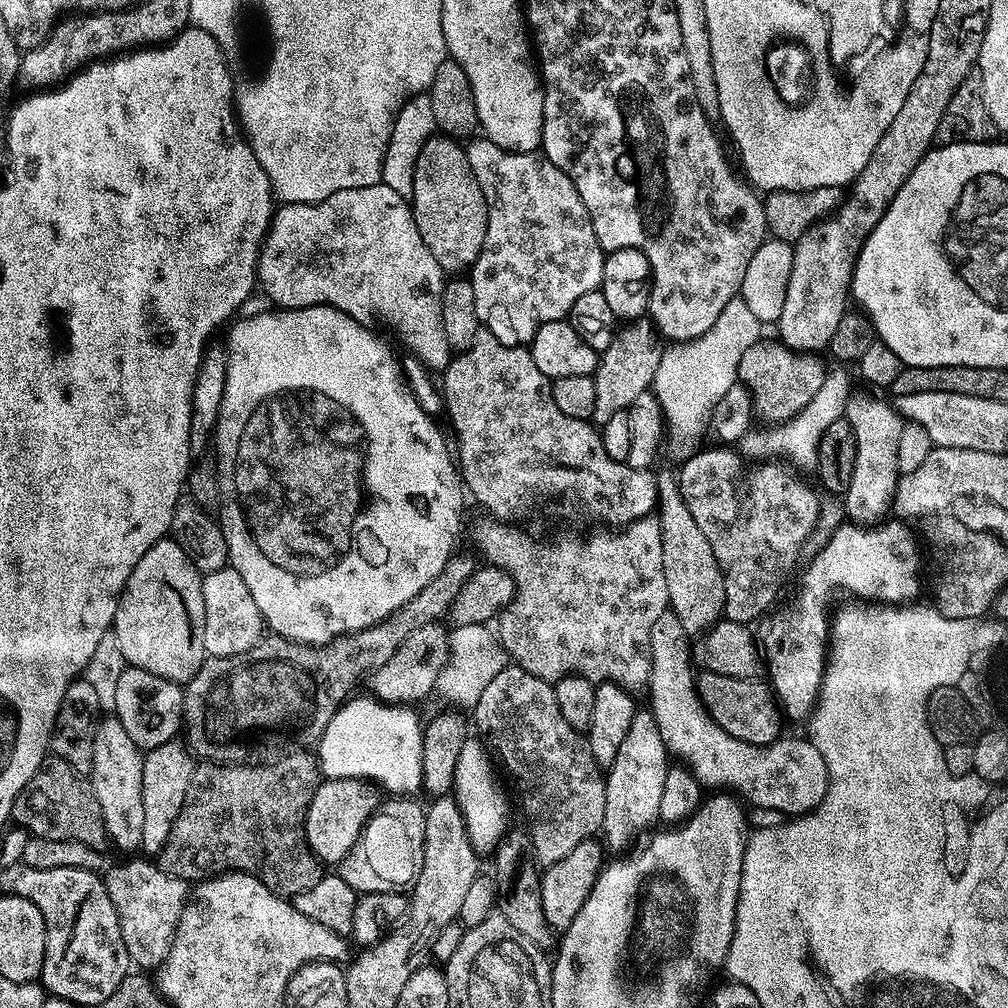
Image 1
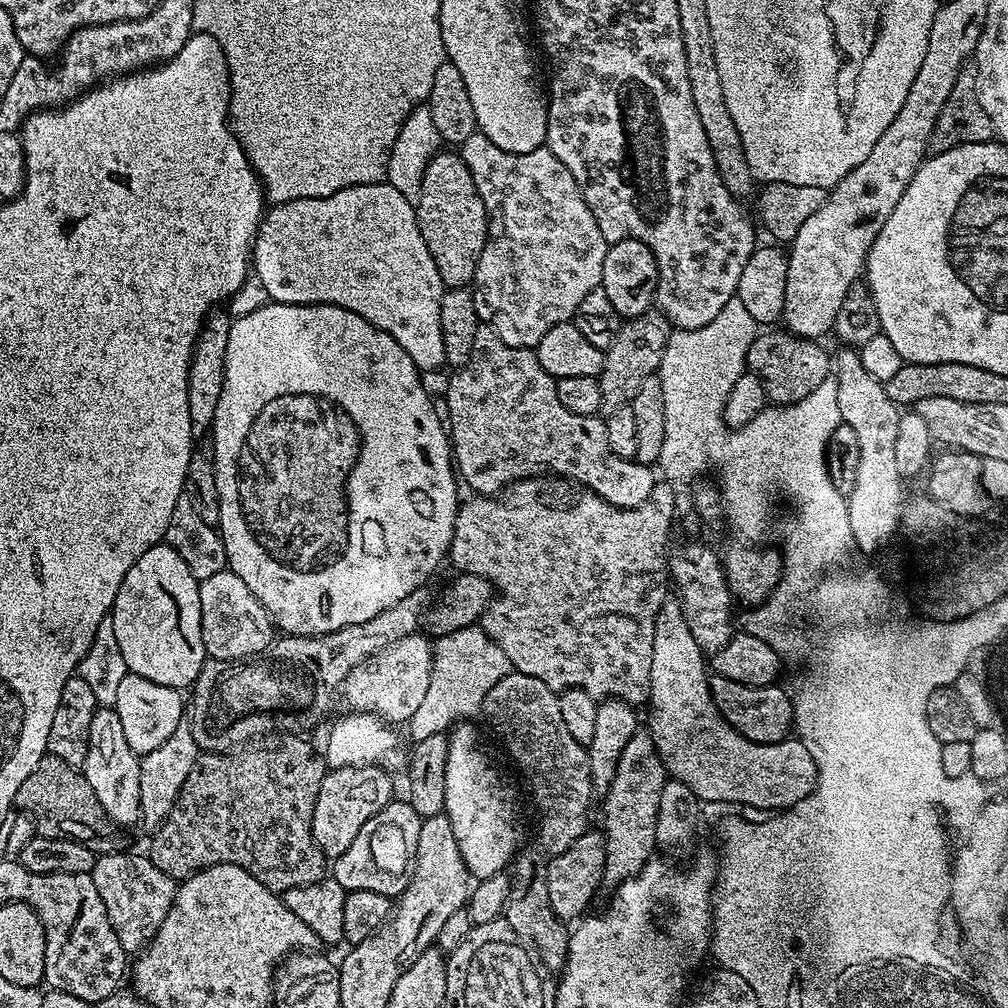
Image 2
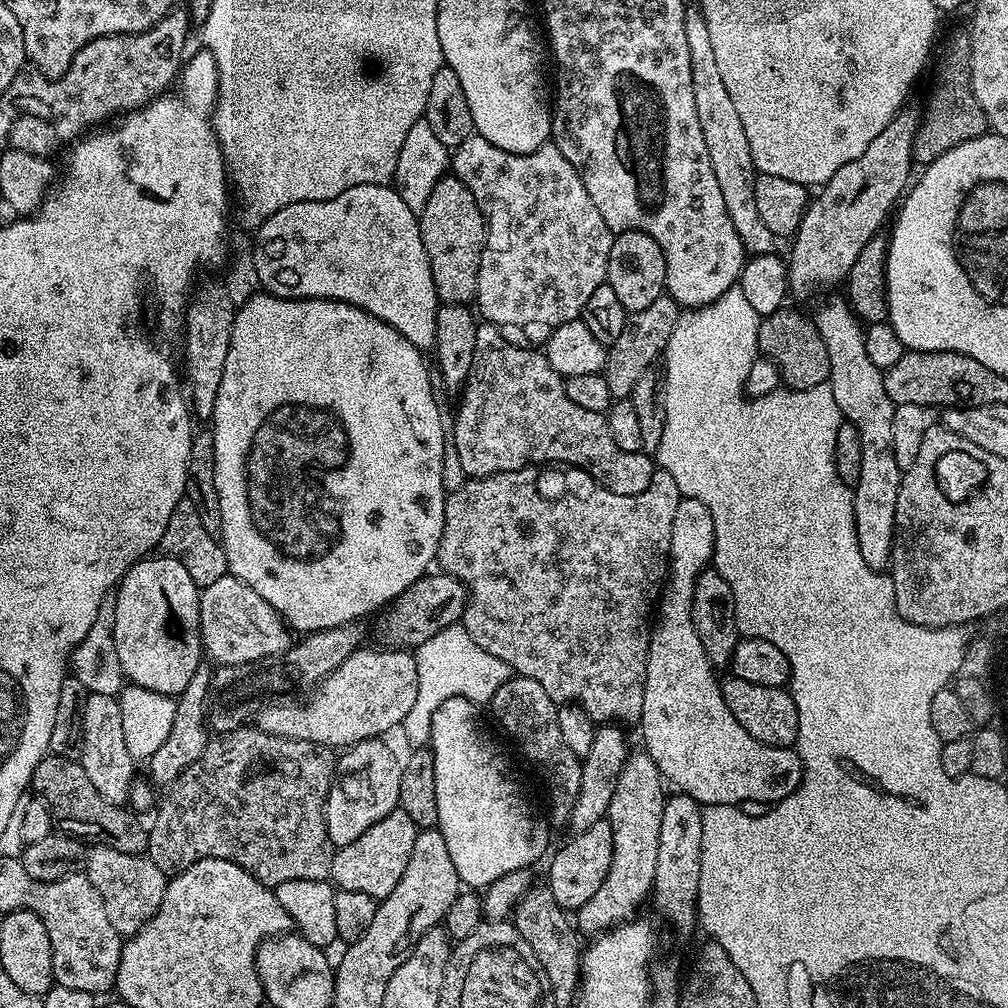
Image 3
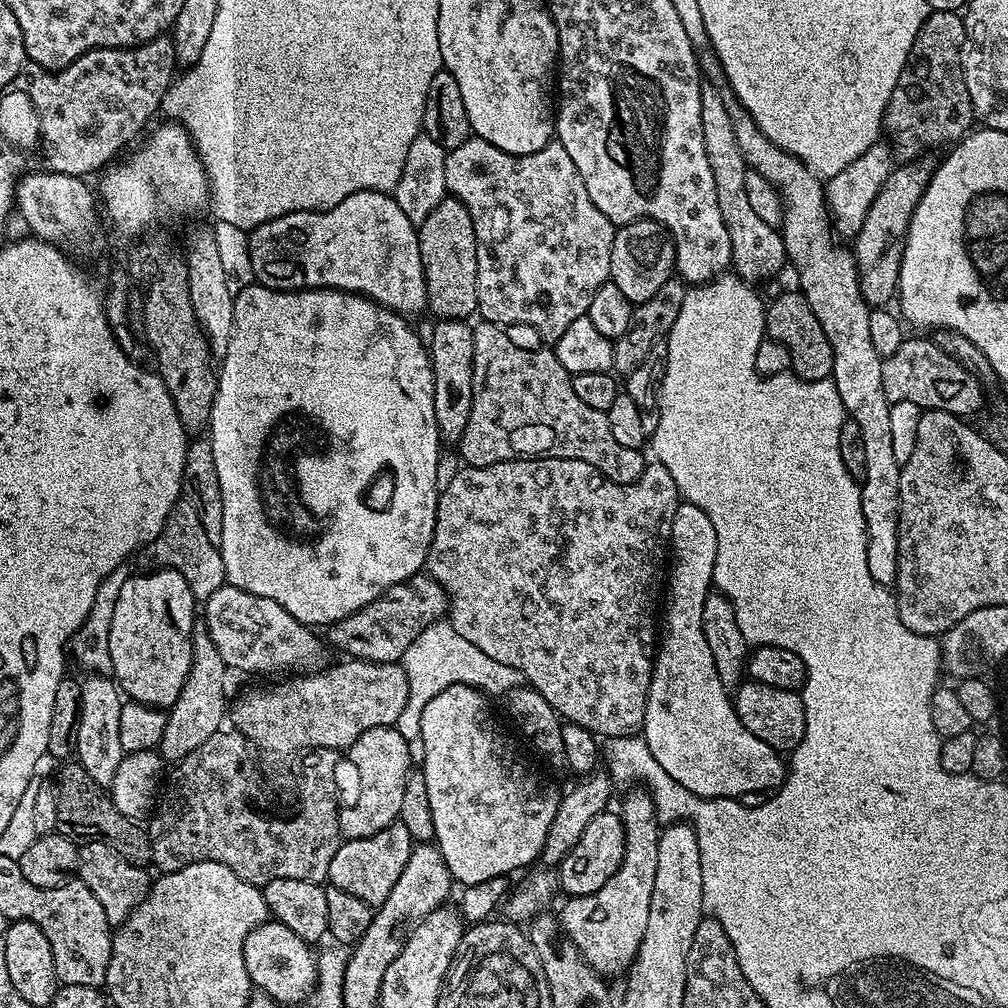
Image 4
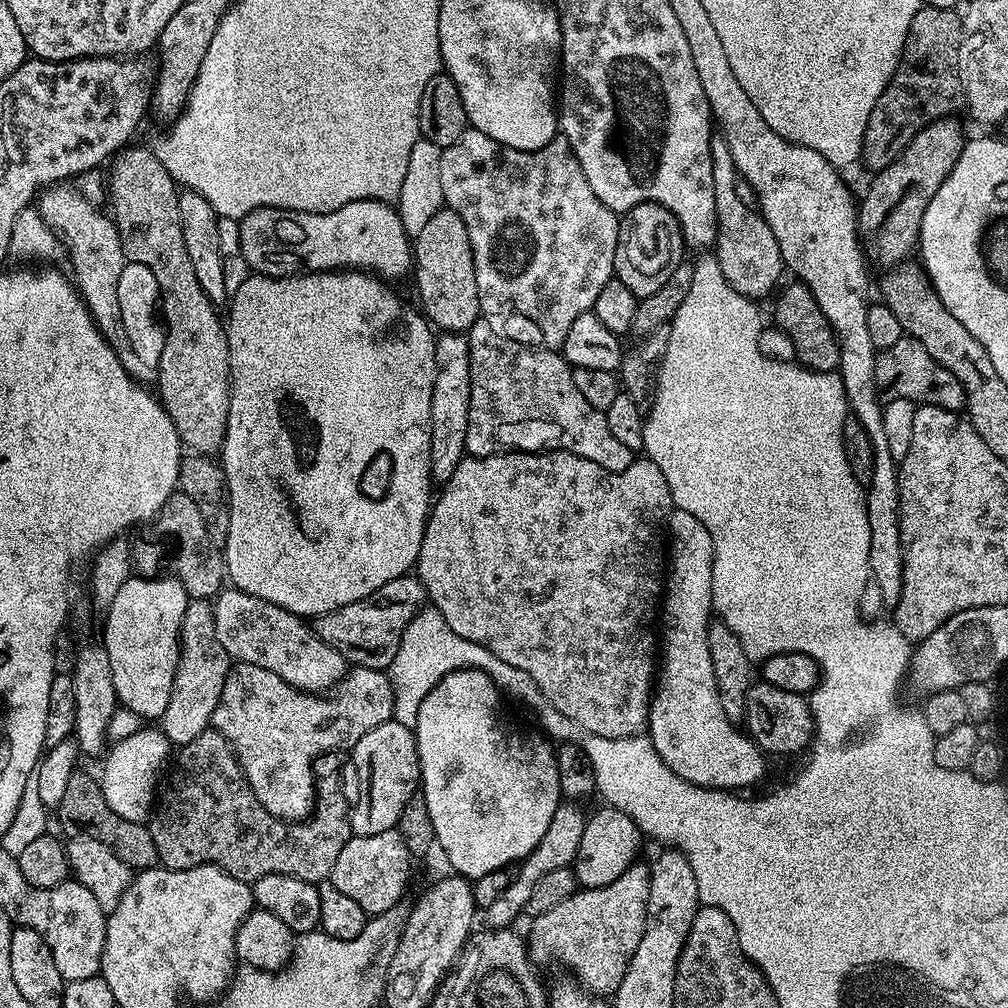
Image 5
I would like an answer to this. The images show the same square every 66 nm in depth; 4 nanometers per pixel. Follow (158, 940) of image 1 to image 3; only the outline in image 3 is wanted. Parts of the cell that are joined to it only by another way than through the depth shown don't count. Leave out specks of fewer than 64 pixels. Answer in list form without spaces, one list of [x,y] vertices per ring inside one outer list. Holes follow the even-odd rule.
[[[93,843],[84,857],[83,875],[102,894],[106,914],[110,914],[110,926],[121,938],[133,936],[158,910],[164,897],[169,877],[147,855],[122,854],[105,844]]]

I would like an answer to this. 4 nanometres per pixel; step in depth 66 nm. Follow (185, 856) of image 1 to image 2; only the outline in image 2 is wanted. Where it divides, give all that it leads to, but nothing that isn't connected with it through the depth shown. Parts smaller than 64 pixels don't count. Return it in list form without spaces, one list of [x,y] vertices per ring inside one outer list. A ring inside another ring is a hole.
[[[269,735],[268,748],[260,748],[257,752],[236,750],[231,754],[204,754],[199,757],[167,820],[156,832],[150,858],[158,870],[180,882],[212,864],[233,864],[258,878],[262,886],[277,894],[325,879],[330,864],[324,851],[314,842],[312,819],[314,802],[326,771],[326,760],[321,753],[320,756],[316,753],[310,741],[300,736],[280,735]]]

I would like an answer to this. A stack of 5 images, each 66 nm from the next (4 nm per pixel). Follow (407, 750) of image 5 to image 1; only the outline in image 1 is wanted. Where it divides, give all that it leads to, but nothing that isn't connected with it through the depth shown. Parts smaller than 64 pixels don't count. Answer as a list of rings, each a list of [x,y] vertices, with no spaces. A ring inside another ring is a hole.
[[[325,779],[316,787],[304,819],[304,837],[308,840],[309,851],[321,865],[339,865],[354,846],[354,842],[358,842],[360,832],[377,811],[375,791],[377,789],[371,783],[362,780]]]

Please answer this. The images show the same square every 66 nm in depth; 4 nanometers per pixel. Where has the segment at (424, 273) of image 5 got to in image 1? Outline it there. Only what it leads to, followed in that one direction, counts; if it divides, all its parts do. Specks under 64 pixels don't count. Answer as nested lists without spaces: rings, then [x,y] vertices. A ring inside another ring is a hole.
[[[435,134],[422,146],[418,154],[413,174],[413,196],[410,199],[414,222],[418,226],[418,234],[422,234],[422,242],[434,254],[438,266],[442,266],[445,274],[460,274],[471,269],[482,250],[482,242],[486,242],[488,229],[488,207],[482,194],[482,186],[478,186],[478,178],[474,178],[474,170],[470,168],[465,145],[459,139],[443,134]]]

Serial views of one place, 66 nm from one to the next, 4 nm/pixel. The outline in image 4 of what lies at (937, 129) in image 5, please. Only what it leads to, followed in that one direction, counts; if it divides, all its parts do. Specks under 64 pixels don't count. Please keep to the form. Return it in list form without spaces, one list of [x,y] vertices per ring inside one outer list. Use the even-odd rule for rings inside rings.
[[[924,155],[914,161],[897,165],[884,183],[878,197],[867,212],[866,222],[853,237],[852,253],[858,274],[859,289],[863,300],[873,309],[887,307],[895,299],[900,281],[901,254],[903,239],[909,230],[909,220],[913,216],[922,194],[931,185],[936,162],[931,155]]]

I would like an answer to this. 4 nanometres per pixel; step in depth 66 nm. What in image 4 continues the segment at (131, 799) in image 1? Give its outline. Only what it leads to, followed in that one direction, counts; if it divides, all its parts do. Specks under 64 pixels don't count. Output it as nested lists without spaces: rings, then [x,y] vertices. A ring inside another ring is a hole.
[[[88,674],[80,680],[80,717],[74,756],[86,774],[90,774],[90,778],[102,786],[112,783],[115,771],[126,755],[118,730],[124,703],[120,686],[111,675]]]

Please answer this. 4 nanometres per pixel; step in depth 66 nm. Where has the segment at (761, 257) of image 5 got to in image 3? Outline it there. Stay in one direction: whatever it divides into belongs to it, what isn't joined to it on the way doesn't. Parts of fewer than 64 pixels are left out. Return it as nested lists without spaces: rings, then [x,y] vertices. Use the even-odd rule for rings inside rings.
[[[688,6],[684,10],[684,26],[686,28],[686,47],[690,50],[690,82],[694,84],[694,106],[698,113],[698,122],[702,125],[702,139],[706,142],[706,154],[710,154],[710,166],[714,170],[714,179],[718,182],[718,190],[722,190],[722,202],[726,202],[726,214],[730,214],[730,222],[734,222],[734,230],[738,230],[738,238],[744,243],[745,253],[752,256],[766,256],[778,244],[778,237],[766,228],[758,214],[754,202],[754,186],[758,175],[752,155],[750,142],[746,139],[746,130],[742,130],[742,118],[738,118],[738,110],[734,110],[734,102],[730,102],[730,93],[722,83],[722,74],[718,74],[718,65],[714,58],[714,49],[710,43],[710,30],[706,27],[706,18],[699,6]]]

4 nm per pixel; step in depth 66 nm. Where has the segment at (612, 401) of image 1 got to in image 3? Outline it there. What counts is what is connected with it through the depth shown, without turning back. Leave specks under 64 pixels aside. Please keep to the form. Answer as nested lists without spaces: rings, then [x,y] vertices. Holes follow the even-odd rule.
[[[667,294],[654,298],[646,310],[638,310],[629,315],[622,334],[618,334],[618,338],[614,338],[608,348],[608,358],[602,374],[613,399],[627,399],[637,385],[638,378],[663,357],[670,342],[670,334],[674,334],[674,326],[681,315],[680,305]]]

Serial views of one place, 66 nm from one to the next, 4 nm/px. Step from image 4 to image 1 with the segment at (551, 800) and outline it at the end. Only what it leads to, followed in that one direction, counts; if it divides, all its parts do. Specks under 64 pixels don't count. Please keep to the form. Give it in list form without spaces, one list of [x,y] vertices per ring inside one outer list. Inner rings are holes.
[[[469,738],[465,740],[462,746],[462,754],[458,754],[458,766],[456,767],[454,786],[461,794],[458,798],[465,815],[465,823],[468,825],[468,837],[472,842],[473,848],[480,854],[484,854],[486,851],[489,853],[503,839],[504,833],[508,830],[506,828],[508,826],[508,800],[510,804],[510,796],[506,788],[506,793],[504,793],[503,786],[496,781],[497,769],[494,767],[494,764],[494,769],[492,769],[491,763],[493,764],[493,761],[490,759],[489,753],[479,739]]]

